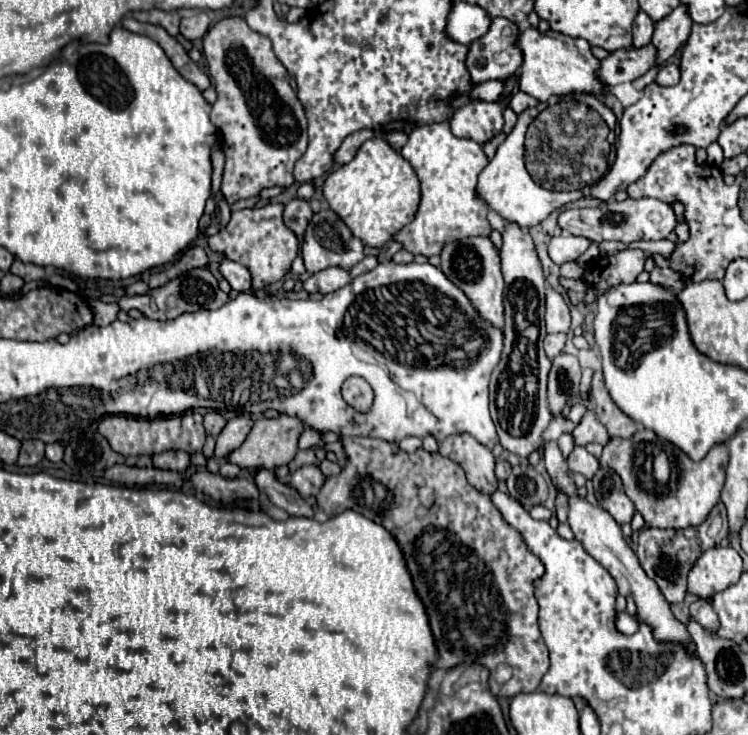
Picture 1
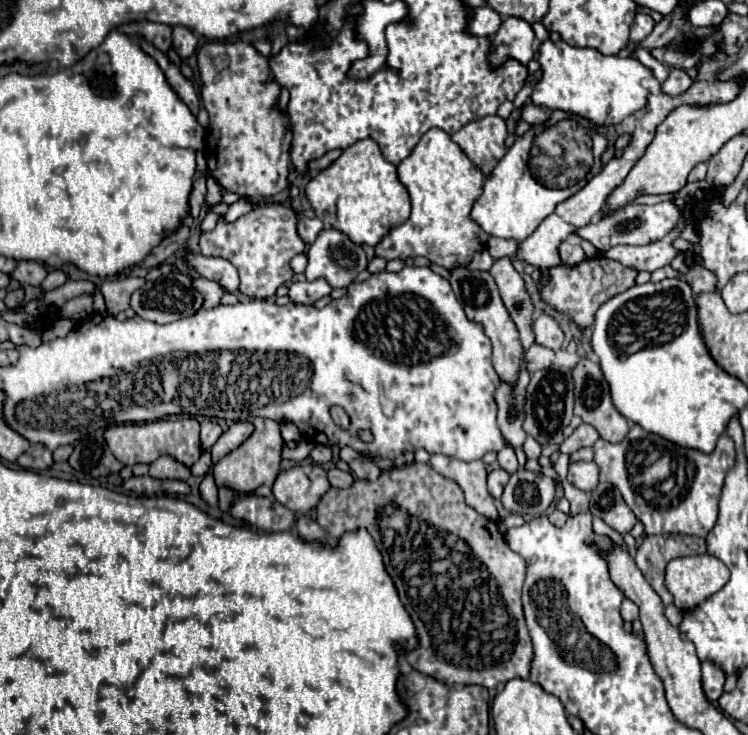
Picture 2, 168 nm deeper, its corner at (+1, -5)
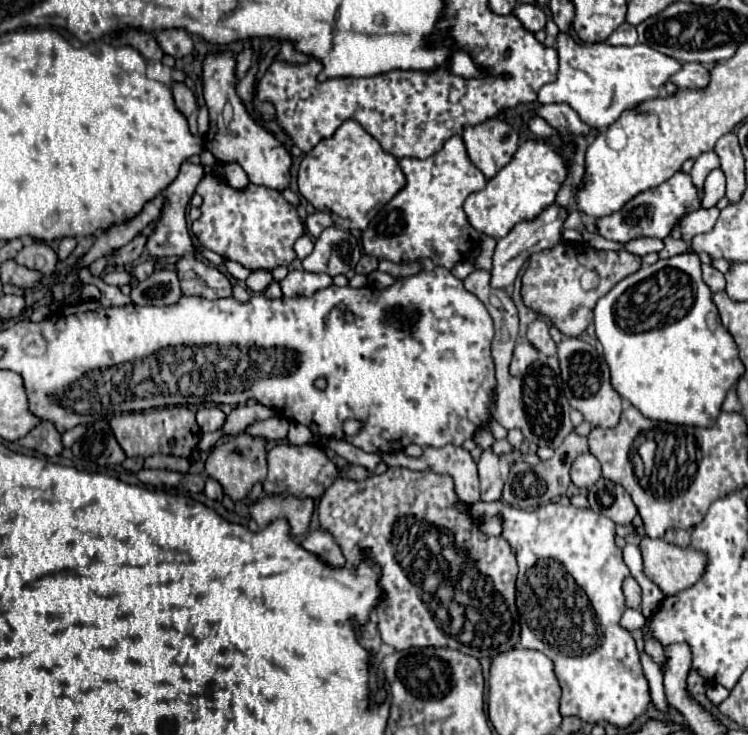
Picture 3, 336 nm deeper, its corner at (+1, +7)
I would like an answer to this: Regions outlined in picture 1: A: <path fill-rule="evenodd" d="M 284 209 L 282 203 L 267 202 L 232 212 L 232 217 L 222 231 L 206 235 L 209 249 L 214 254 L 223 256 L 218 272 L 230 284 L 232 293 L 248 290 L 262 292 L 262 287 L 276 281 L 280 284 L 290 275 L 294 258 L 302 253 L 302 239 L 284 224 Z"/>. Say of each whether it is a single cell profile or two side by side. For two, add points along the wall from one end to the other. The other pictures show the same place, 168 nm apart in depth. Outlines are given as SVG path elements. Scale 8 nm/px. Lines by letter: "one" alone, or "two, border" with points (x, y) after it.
A: two, border (223, 257), (227, 256), (239, 262), (249, 272), (251, 289)

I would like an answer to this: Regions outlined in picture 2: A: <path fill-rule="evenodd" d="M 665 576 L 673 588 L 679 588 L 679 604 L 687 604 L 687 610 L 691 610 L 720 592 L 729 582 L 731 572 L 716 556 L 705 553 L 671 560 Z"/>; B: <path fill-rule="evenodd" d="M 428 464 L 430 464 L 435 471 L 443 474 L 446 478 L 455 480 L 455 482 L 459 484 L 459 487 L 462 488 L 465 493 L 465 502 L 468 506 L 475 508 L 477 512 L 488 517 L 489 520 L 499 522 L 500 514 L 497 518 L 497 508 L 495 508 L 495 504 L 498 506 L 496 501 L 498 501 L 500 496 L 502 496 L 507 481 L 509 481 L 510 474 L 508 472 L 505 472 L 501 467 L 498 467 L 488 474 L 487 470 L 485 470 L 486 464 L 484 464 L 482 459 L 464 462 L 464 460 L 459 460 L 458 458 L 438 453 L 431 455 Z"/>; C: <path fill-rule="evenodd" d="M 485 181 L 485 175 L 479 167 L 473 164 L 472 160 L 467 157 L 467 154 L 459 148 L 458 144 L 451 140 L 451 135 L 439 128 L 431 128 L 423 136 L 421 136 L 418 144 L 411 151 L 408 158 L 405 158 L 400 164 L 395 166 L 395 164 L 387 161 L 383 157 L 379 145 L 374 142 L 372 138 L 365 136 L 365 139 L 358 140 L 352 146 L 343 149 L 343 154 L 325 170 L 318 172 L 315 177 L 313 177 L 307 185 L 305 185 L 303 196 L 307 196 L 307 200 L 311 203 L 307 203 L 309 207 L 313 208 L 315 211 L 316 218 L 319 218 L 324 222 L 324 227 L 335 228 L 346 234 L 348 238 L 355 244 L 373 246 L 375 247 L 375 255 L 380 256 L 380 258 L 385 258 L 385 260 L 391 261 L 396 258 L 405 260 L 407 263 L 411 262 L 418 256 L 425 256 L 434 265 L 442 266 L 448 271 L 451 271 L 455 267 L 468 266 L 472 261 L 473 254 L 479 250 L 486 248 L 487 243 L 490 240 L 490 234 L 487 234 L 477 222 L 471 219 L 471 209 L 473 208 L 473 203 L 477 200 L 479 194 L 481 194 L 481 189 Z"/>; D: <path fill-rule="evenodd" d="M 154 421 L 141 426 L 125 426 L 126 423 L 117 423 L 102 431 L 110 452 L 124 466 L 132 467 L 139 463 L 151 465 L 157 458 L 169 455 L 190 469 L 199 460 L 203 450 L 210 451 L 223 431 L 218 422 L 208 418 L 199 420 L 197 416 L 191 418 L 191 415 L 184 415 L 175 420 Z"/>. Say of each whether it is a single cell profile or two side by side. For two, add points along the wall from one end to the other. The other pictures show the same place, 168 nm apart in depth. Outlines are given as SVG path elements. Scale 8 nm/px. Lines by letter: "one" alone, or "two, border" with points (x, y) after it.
A: one
B: two, border (488, 474), (487, 489), (495, 501)
C: two, border (397, 166), (397, 177), (408, 192), (410, 214), (403, 223), (394, 226), (376, 246)
D: two, border (200, 420), (199, 439), (203, 449)

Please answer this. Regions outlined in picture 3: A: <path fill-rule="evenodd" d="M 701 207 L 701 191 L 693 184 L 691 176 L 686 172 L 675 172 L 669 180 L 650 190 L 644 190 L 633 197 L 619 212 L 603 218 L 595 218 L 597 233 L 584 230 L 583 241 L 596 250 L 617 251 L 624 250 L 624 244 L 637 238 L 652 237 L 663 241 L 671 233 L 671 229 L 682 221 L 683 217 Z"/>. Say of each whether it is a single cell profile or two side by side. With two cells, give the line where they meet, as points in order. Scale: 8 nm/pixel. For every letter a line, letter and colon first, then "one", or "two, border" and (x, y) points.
A: two, border (597, 232), (607, 239), (624, 243)

